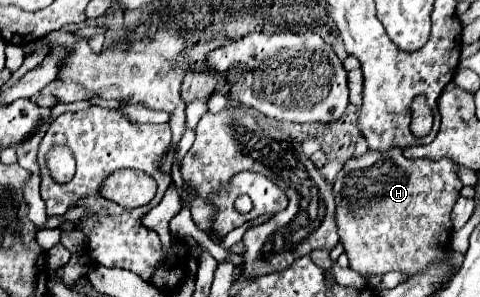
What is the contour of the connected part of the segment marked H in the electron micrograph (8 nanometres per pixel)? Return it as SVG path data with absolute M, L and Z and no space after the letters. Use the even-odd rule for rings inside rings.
M400 147L388 151L366 151L360 157L348 159L336 177L334 195L336 225L344 251L350 259L350 267L360 275L384 275L388 271L402 271L414 275L426 269L426 265L434 263L434 259L448 259L454 267L458 267L464 255L454 253L448 245L452 233L450 213L462 189L462 181L456 171L458 163L452 159L406 159Z

